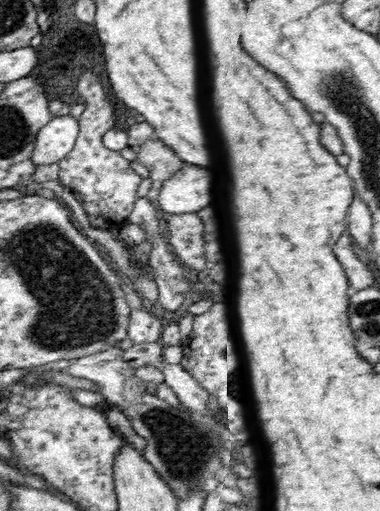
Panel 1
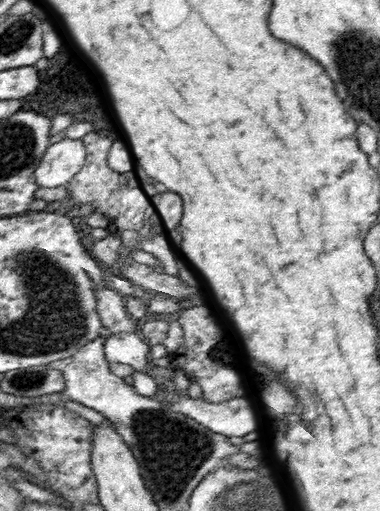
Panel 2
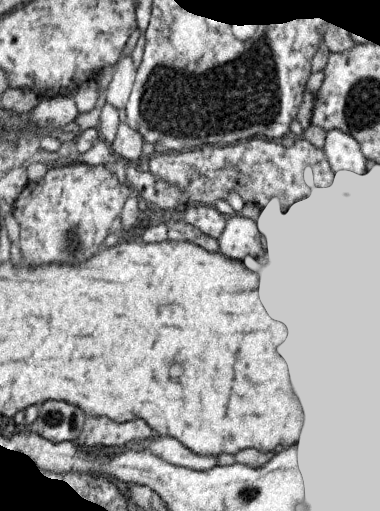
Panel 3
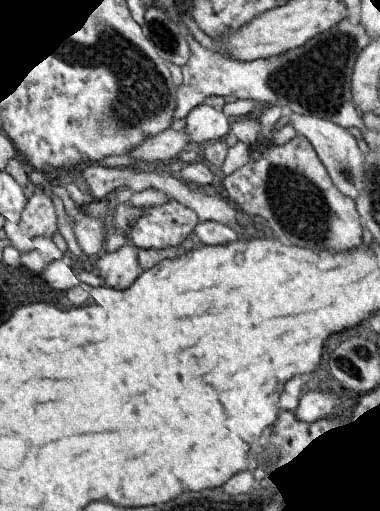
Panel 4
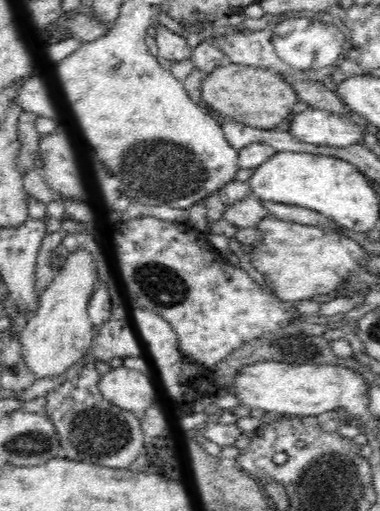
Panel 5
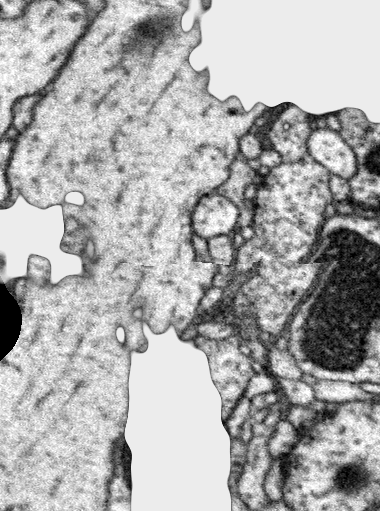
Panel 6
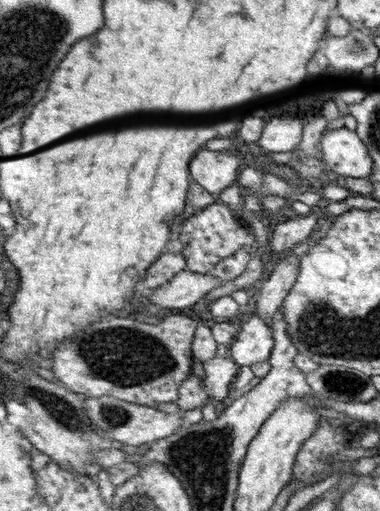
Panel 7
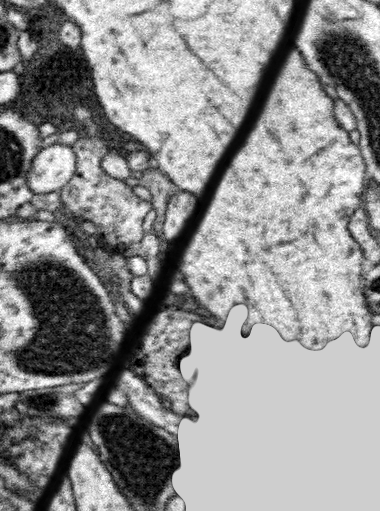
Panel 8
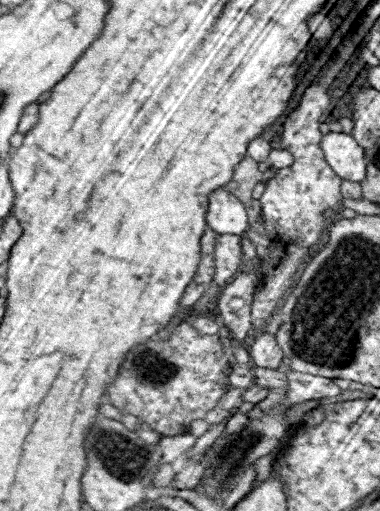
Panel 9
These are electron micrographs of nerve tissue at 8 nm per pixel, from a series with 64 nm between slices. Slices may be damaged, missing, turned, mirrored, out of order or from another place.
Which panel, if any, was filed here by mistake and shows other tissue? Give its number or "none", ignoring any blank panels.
5

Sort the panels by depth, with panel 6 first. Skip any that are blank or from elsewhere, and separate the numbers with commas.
6, 3, 9, 1, 8, 2, 4, 7

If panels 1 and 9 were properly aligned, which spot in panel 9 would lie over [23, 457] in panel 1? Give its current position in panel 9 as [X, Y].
[374, 475]

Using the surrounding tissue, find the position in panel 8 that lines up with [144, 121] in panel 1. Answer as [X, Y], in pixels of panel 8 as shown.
[142, 147]

